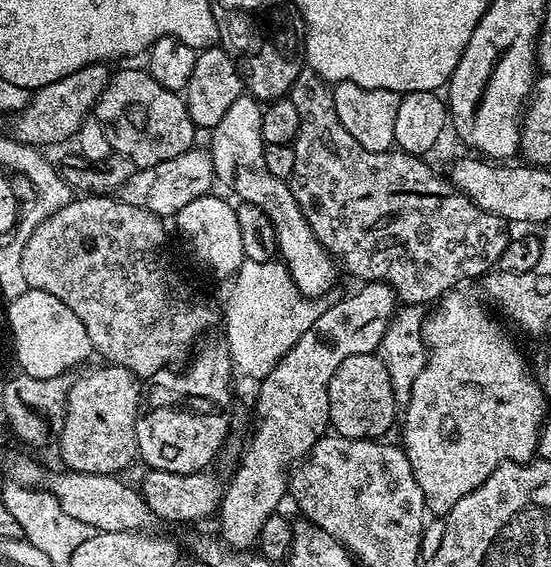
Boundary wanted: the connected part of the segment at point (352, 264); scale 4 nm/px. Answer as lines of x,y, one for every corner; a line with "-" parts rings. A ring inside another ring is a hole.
301,69
287,99
298,113
298,133
292,143
294,173
290,186
294,200
301,207
314,237
341,268
345,267
356,281
386,283
401,304
435,304
463,279
487,276
499,264
502,249
510,238
509,224
499,215
477,208
474,201
457,193
447,182
432,187
432,171
419,167
409,156
391,151
362,149
338,121
332,87
328,80
311,69
-
480,219
484,227
479,227

